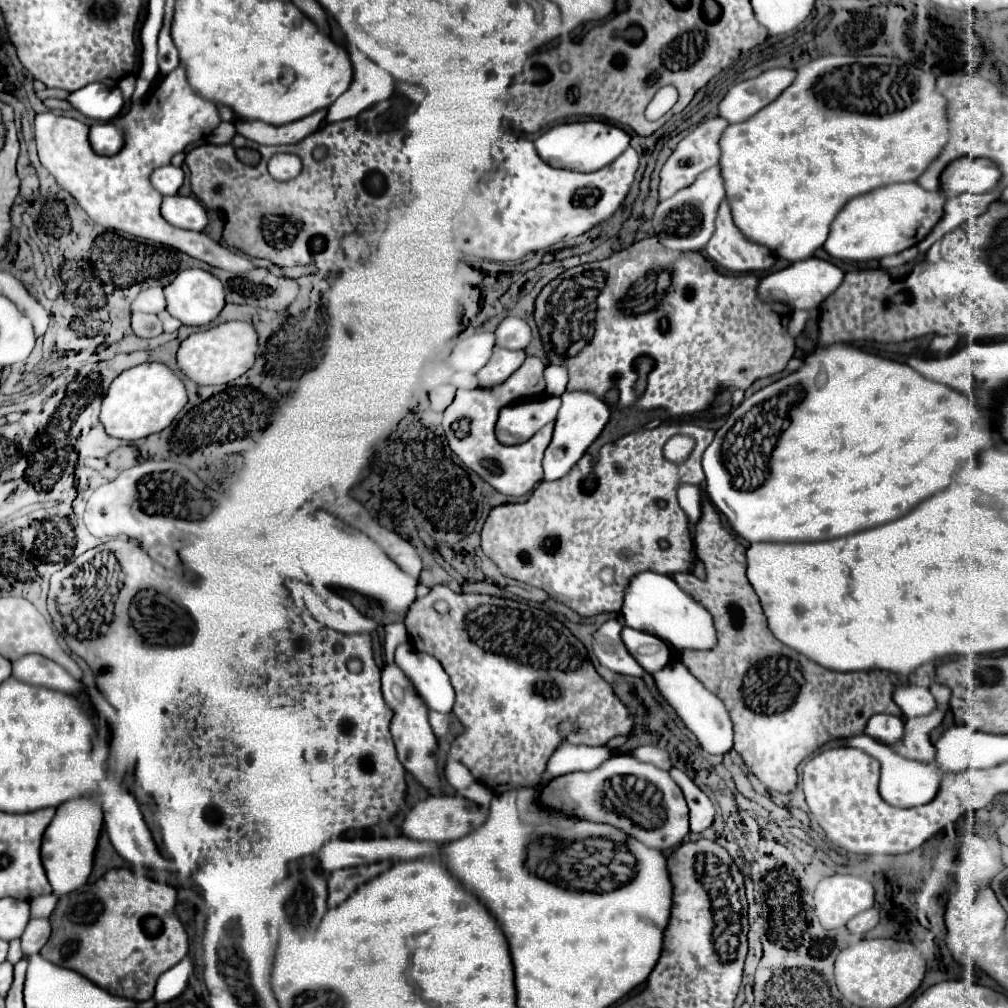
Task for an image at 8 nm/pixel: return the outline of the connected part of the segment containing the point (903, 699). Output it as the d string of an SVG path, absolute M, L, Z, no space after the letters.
M899 684L893 690L893 700L907 718L929 714L935 708L935 698L929 688L915 684Z

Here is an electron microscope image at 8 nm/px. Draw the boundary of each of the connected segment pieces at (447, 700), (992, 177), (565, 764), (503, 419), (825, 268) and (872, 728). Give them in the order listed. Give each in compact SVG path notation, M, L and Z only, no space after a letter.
M401 644L395 650L395 664L415 684L421 698L431 710L449 714L453 708L453 686L443 666L429 654L413 650L409 644Z
M957 158L945 166L939 176L939 196L945 196L945 202L963 194L983 194L989 188L995 190L1001 174L997 166L989 160L977 158Z
M563 740L559 744L559 748L555 748L553 756L549 758L541 780L549 782L561 774L569 774L575 770L593 770L611 756L613 756L613 750L609 750L607 746L597 746L597 748L575 746L575 744L569 744L567 740Z
M547 396L541 400L517 402L501 408L499 420L495 426L497 440L501 444L527 442L547 422L555 420L559 406L561 406L561 398Z
M807 258L787 266L785 270L779 270L761 278L757 286L757 296L763 302L775 300L775 302L789 304L793 310L813 310L841 284L841 280L843 280L843 270L839 270L831 262L825 262L819 258Z
M887 714L883 718L871 718L865 734L873 736L875 740L883 744L893 744L903 736L903 720L887 716Z

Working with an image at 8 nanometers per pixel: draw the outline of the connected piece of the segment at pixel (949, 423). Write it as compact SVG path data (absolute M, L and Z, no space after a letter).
M833 344L833 346L817 348L811 356L807 356L805 364L797 372L755 392L751 398L743 400L731 412L729 420L715 432L715 440L709 444L709 448L703 454L705 490L711 502L727 516L731 528L751 544L753 542L829 540L829 538L861 532L865 528L875 528L889 520L897 520L905 516L905 512L909 512L915 504L923 502L925 498L933 496L941 488L949 486L951 476L961 462L975 458L985 448L991 448L993 446L991 432L993 432L991 420L981 412L979 406L975 406L975 402L967 394L951 390L939 382L927 380L907 364L885 360L881 356L867 354L847 344Z

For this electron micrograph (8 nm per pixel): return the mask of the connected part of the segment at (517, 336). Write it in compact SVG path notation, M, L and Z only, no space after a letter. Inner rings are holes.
M515 316L503 318L495 334L497 334L497 346L507 348L507 350L521 350L531 340L531 328L527 326L525 320L515 318Z

